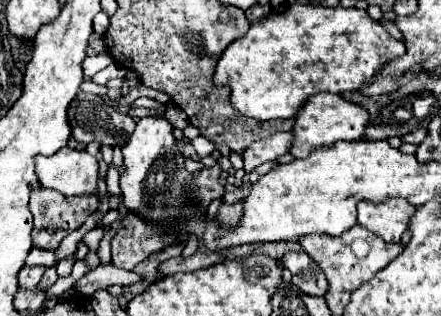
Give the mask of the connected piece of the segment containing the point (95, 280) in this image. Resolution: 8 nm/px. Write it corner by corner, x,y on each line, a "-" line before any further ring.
101,264
97,266
95,270
87,272
77,284
73,290
81,292
83,296
91,296
97,288
107,288
107,286
113,286
113,284
121,284
121,286
129,286
129,284
135,284
139,282
141,276
137,276
135,272
129,272
129,270
121,270
113,264

